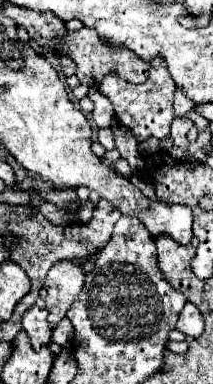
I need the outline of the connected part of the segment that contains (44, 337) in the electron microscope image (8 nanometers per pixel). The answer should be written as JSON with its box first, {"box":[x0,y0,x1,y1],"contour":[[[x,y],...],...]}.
{"box":[23,307,51,349],"contour":[[[31,307],[23,313],[23,329],[27,331],[33,349],[41,349],[51,341],[51,325],[47,321],[47,309]]]}

